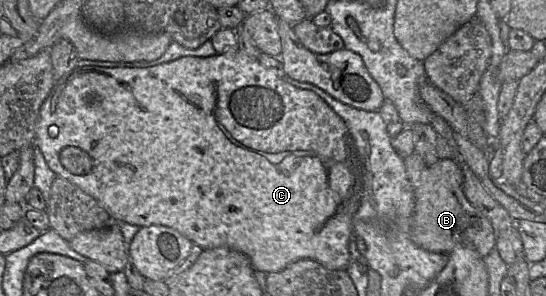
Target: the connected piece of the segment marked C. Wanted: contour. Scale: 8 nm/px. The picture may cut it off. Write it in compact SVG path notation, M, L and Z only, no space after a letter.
M242 52L210 57L181 57L148 68L76 68L56 81L40 108L34 146L40 149L49 168L96 199L118 222L139 227L171 227L202 249L228 247L244 254L254 270L271 273L291 263L310 259L328 270L345 270L350 261L349 240L353 217L359 208L365 183L365 166L343 119L317 94L300 89L264 68L256 58Z

